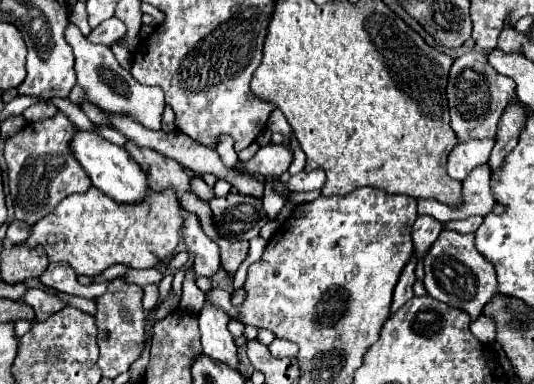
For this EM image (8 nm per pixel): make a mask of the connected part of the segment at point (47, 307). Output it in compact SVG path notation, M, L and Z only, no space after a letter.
M28 289L28 293L26 293L20 301L34 307L34 311L36 311L36 321L42 321L42 319L46 319L48 315L52 315L52 313L68 307L68 301L58 299L58 297L54 297L54 295L48 295L48 293L44 293L42 289Z

